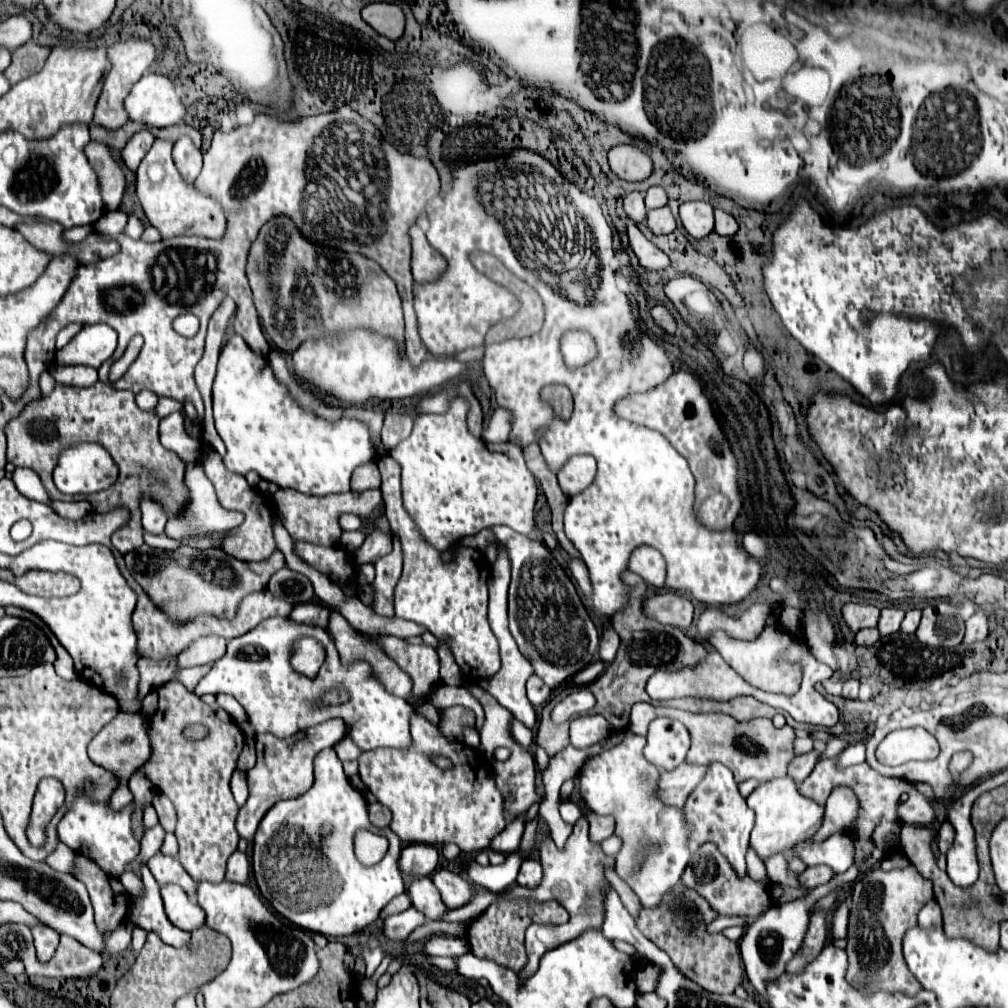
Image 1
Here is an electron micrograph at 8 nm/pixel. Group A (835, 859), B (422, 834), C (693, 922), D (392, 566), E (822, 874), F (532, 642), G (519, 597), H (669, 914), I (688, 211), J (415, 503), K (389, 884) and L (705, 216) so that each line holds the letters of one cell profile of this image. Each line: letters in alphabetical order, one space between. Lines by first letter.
A
B
C H
D
E
F G
I L
J
K

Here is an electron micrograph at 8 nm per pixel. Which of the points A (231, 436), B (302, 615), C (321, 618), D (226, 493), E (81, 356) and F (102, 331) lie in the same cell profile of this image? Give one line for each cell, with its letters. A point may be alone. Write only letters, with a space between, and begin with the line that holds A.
A
B C
D
E F

